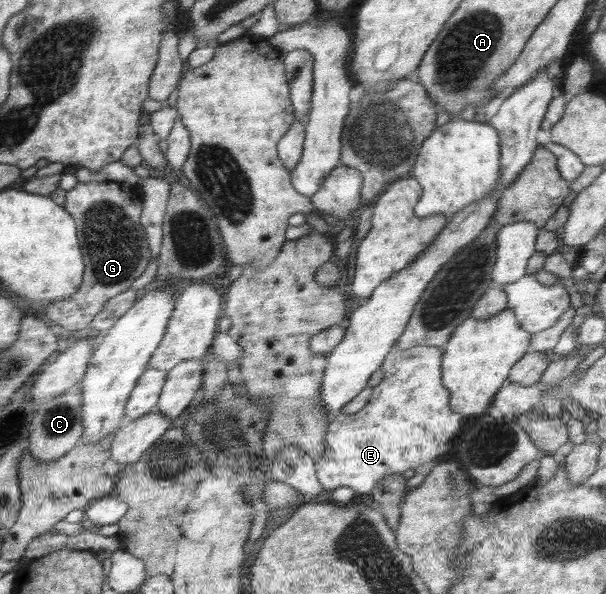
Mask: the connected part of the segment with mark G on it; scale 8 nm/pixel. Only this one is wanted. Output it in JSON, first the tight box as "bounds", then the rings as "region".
{"bounds":[45,182,152,336],"region":[[[129,182],[79,183],[66,191],[63,208],[72,214],[76,223],[77,237],[84,261],[84,274],[76,295],[68,299],[52,301],[45,309],[46,317],[55,324],[66,328],[74,336],[84,333],[94,321],[104,305],[113,297],[120,295],[131,287],[145,270],[152,259],[151,246],[148,244],[147,230],[140,220],[143,215],[144,187],[131,186]]]}

